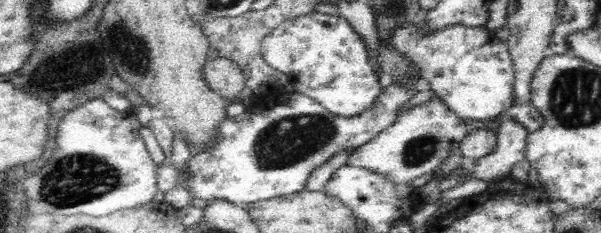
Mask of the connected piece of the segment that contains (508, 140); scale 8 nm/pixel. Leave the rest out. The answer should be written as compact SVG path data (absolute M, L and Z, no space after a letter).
M514 118L504 121L496 130L496 149L480 158L471 168L458 167L450 171L450 179L440 181L439 191L454 188L453 177L456 174L470 174L472 179L492 181L494 176L508 173L518 161L526 159L526 145L528 145L528 128Z

